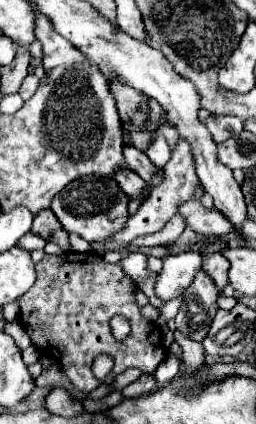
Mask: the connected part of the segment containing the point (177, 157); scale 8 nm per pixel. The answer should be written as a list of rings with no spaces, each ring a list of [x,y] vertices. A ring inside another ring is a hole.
[[[179,139],[177,145],[175,145],[175,149],[171,151],[169,163],[163,167],[163,181],[161,181],[161,185],[157,185],[157,187],[151,191],[151,195],[143,201],[143,205],[139,207],[139,211],[131,217],[131,221],[127,221],[125,229],[115,235],[115,241],[129,243],[129,241],[135,239],[137,235],[147,235],[147,233],[159,231],[159,229],[177,213],[179,203],[193,199],[195,189],[197,189],[199,185],[201,185],[201,183],[199,183],[197,173],[195,173],[195,159],[193,159],[193,153],[191,153],[191,145],[187,145],[187,141],[183,141],[183,139]]]

